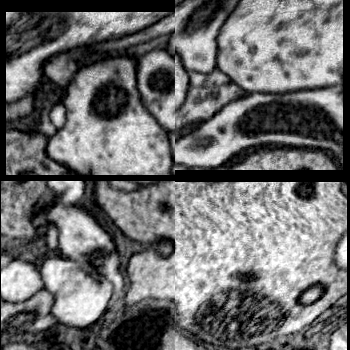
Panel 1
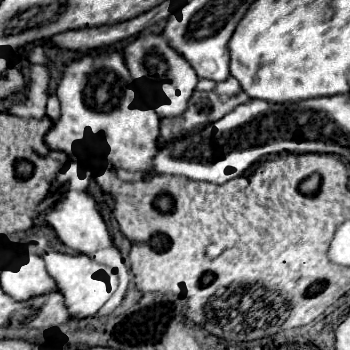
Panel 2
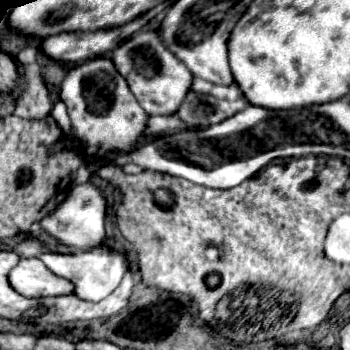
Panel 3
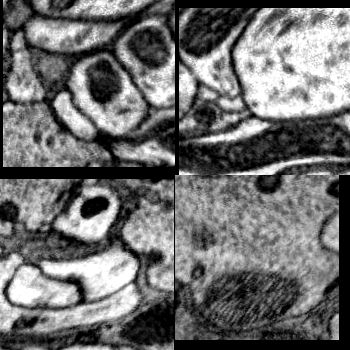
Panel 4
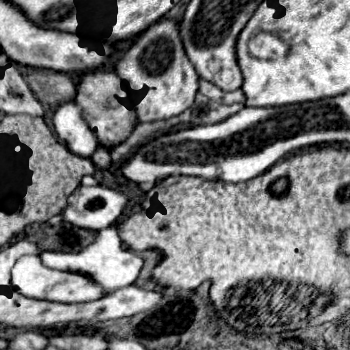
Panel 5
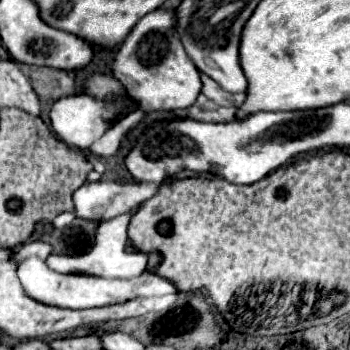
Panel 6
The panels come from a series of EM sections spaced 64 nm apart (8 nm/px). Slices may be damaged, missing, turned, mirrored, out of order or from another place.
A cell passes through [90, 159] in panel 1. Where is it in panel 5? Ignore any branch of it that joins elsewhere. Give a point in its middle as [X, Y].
[110, 115]

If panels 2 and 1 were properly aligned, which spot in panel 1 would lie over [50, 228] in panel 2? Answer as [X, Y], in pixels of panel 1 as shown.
[51, 234]

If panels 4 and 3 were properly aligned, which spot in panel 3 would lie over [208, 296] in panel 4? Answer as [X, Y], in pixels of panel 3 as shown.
[224, 307]

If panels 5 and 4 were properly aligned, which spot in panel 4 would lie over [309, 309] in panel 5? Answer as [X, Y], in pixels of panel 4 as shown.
[294, 301]

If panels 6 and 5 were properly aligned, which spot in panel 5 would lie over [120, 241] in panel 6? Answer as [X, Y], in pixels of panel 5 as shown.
[118, 242]

